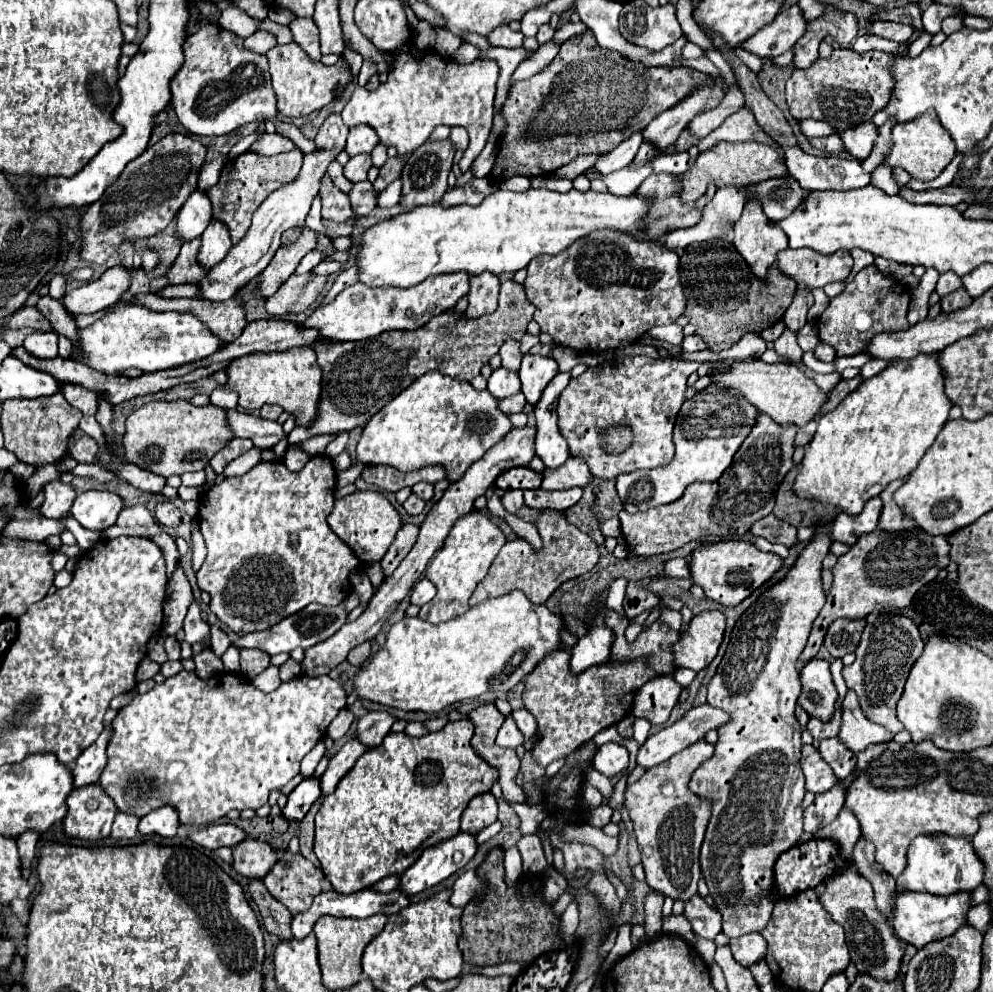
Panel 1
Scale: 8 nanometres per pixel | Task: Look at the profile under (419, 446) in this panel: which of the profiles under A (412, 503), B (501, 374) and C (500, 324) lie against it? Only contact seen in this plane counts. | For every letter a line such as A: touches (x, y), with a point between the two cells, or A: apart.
A: apart
B: touches (491, 394)
C: touches (410, 384)

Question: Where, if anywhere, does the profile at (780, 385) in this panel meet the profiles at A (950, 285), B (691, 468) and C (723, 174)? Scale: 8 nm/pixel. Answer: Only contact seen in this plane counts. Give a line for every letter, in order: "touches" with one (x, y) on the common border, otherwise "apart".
A: apart
B: touches (738, 392)
C: apart

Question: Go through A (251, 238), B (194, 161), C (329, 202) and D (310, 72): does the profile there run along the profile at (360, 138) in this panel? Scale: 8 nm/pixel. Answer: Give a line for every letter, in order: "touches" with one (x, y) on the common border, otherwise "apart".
A: touches (346, 138)
B: apart
C: apart
D: apart

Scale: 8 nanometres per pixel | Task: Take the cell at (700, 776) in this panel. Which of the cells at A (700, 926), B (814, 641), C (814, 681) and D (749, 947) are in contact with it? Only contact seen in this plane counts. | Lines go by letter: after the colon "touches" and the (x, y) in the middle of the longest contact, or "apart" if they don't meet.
A: touches (720, 916)
B: touches (810, 630)
C: touches (800, 684)
D: touches (744, 934)

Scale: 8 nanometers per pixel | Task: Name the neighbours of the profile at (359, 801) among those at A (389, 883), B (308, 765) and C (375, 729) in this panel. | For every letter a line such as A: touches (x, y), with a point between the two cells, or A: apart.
A: touches (384, 877)
B: apart
C: touches (379, 744)

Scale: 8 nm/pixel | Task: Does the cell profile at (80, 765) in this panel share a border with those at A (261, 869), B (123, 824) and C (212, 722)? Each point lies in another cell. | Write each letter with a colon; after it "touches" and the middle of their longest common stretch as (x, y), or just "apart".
A: apart
B: apart
C: touches (105, 753)

